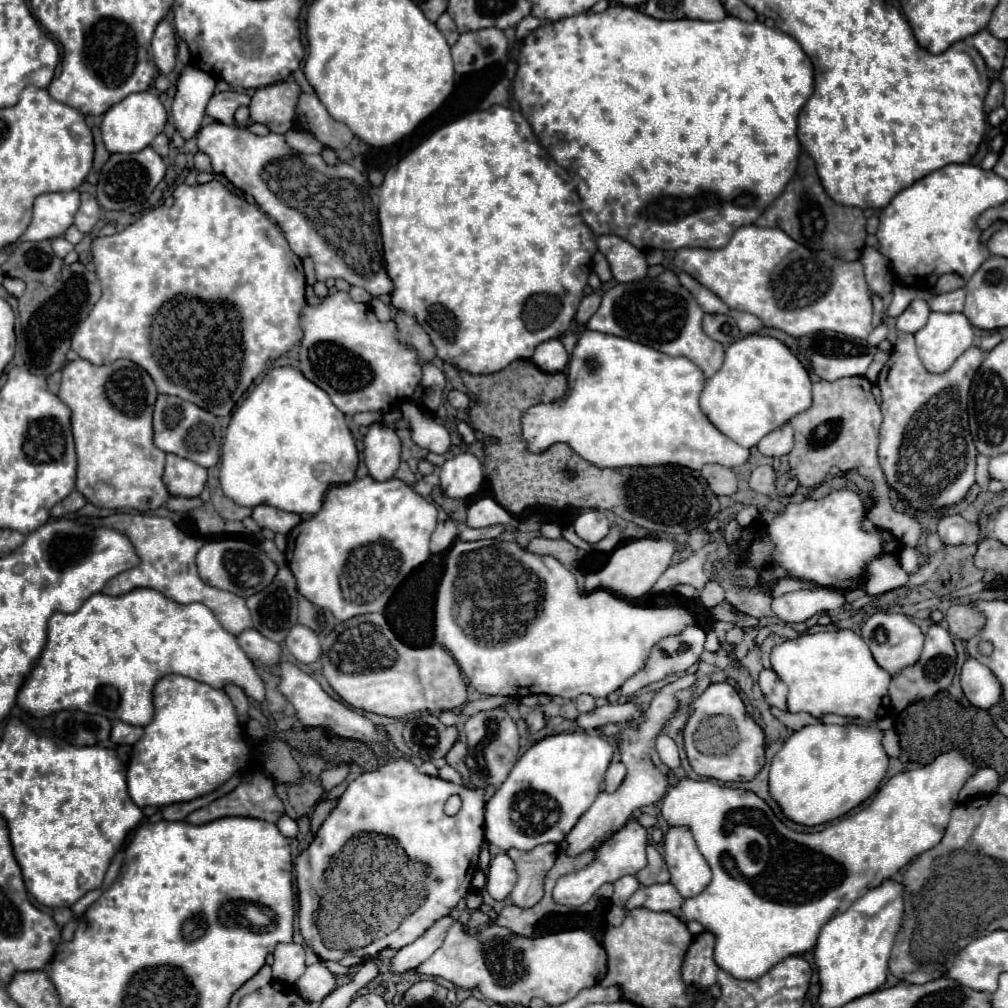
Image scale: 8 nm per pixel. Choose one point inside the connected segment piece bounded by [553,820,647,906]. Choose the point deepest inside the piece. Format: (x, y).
(625, 852)

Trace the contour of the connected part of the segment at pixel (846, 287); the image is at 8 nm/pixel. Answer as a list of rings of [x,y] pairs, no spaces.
[[[741,226],[735,230],[731,242],[719,250],[705,248],[681,248],[675,252],[673,264],[691,274],[705,288],[715,292],[729,308],[745,310],[755,314],[763,326],[779,328],[793,338],[807,336],[811,332],[833,330],[847,336],[869,336],[873,330],[871,316],[873,304],[869,298],[869,286],[863,276],[863,266],[859,260],[845,262],[833,254],[811,252],[805,246],[791,240],[779,228],[759,228],[759,226]]]

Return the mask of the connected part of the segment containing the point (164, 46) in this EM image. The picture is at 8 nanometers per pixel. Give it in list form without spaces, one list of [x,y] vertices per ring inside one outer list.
[[[163,20],[153,36],[153,62],[161,74],[171,74],[177,62],[177,38],[167,20]]]

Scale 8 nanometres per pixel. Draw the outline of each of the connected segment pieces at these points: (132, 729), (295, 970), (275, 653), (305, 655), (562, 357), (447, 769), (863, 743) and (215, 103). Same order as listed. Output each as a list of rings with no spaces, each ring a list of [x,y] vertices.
[[[115,720],[113,722],[113,730],[111,730],[111,740],[115,745],[129,745],[132,746],[143,736],[143,728],[141,726],[131,726],[125,722]]]
[[[279,944],[275,948],[273,978],[293,986],[305,972],[305,950],[301,944]]]
[[[245,630],[243,634],[237,636],[239,646],[243,652],[253,660],[263,666],[275,666],[279,664],[281,656],[281,646],[277,642],[269,642],[263,634],[257,634],[257,630]]]
[[[301,624],[293,626],[293,630],[289,630],[289,634],[285,638],[285,646],[293,654],[293,658],[301,664],[313,664],[321,656],[319,636]]]
[[[549,340],[549,342],[543,342],[541,346],[537,346],[531,360],[541,370],[545,370],[549,374],[557,374],[557,372],[565,370],[565,366],[569,362],[569,354],[567,354],[565,346],[561,344],[561,340]]]
[[[445,764],[445,766],[439,768],[439,778],[447,780],[447,782],[453,782],[453,784],[461,784],[461,786],[465,786],[465,782],[461,780],[461,774],[459,774],[455,768],[451,768],[449,764]]]
[[[805,726],[793,732],[775,754],[769,772],[769,794],[795,824],[819,826],[847,814],[867,800],[879,788],[887,764],[889,756],[881,746],[881,730],[877,728]]]
[[[219,92],[207,104],[207,114],[223,124],[233,124],[235,110],[249,106],[249,96],[241,92]]]

